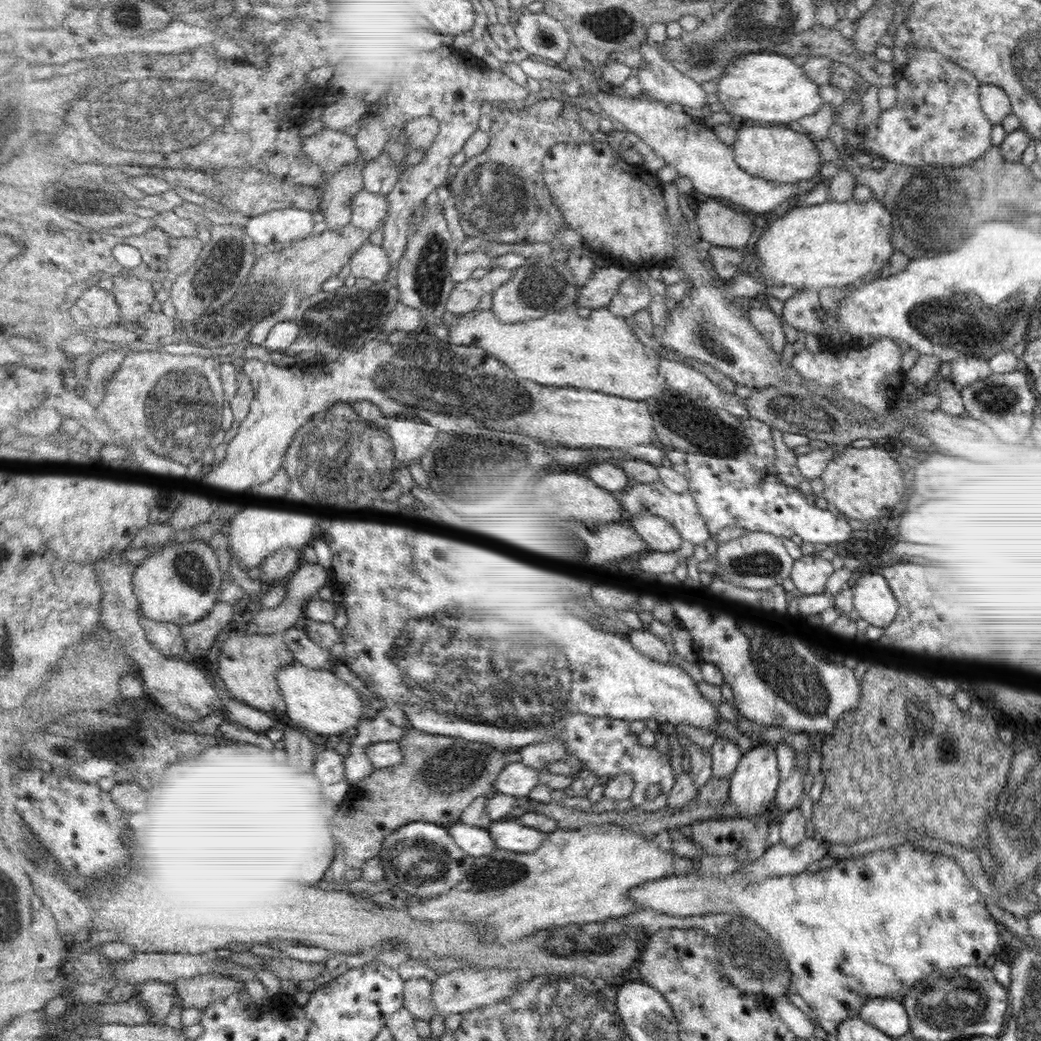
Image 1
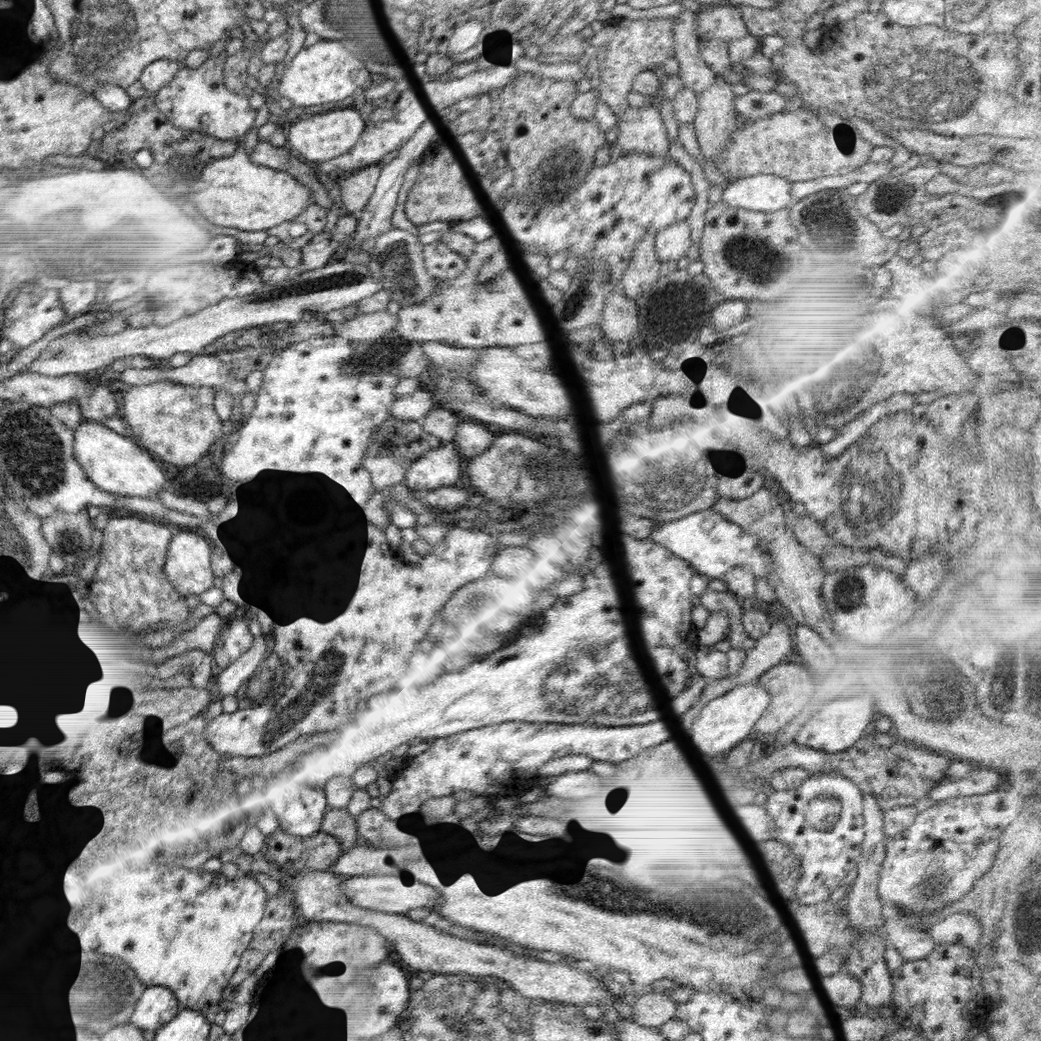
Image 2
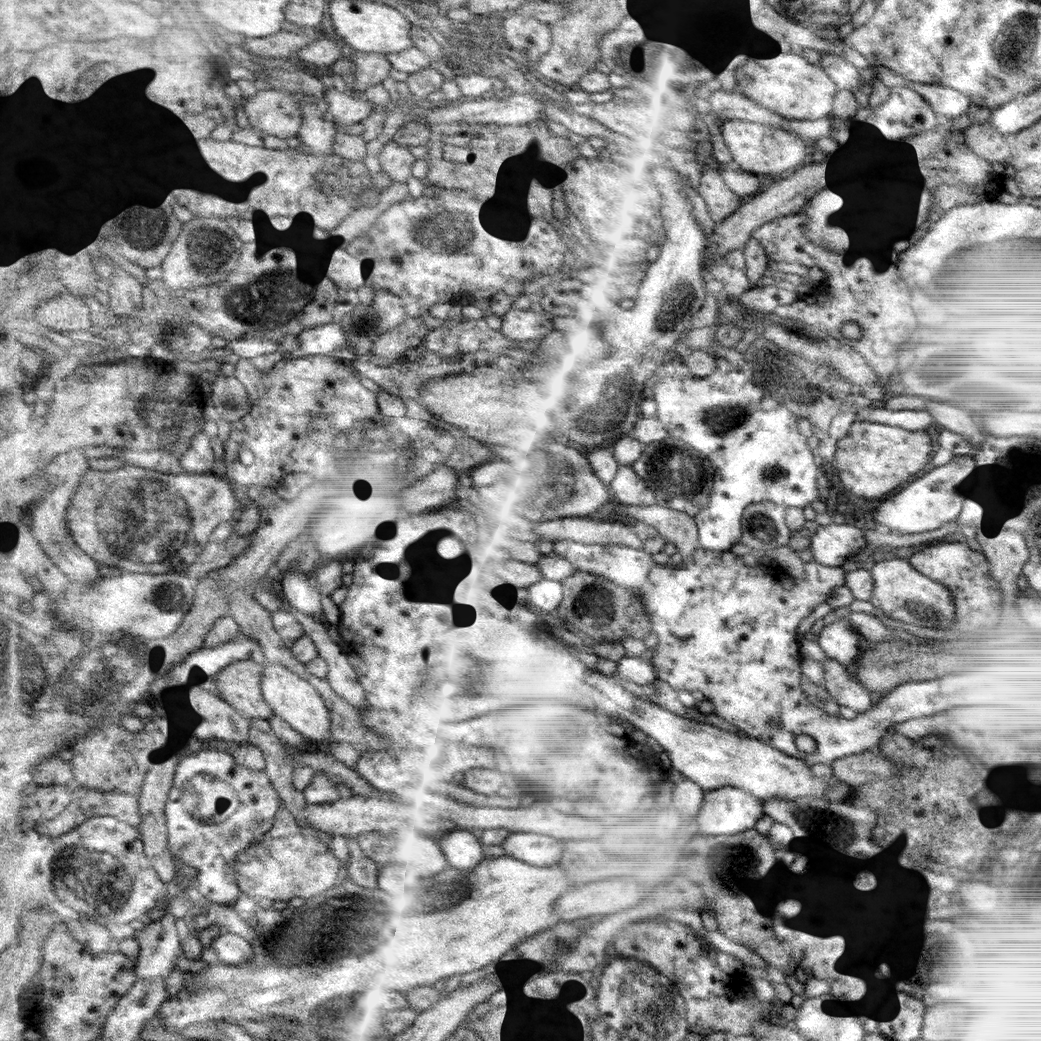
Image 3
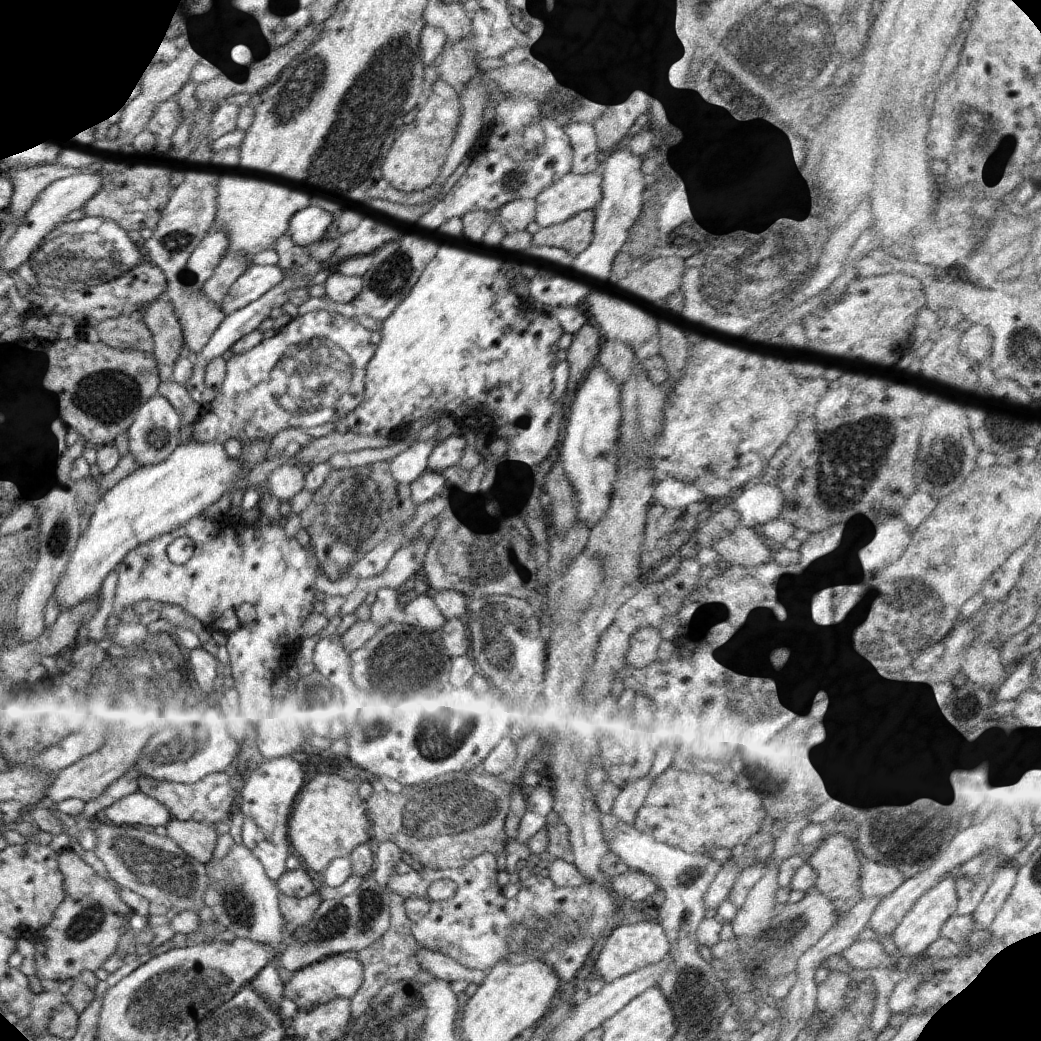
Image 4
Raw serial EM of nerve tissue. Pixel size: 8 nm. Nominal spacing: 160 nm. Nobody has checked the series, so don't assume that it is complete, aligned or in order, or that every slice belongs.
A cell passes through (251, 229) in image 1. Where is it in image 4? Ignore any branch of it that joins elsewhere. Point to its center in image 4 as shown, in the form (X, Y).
(875, 547)

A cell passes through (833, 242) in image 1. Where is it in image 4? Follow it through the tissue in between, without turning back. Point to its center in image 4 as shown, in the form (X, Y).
(508, 1000)

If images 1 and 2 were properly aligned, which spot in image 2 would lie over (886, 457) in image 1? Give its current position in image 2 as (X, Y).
(150, 381)

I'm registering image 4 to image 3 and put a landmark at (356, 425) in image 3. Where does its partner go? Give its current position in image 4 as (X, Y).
(671, 456)

